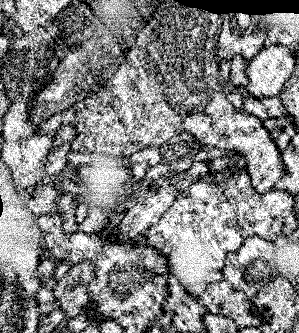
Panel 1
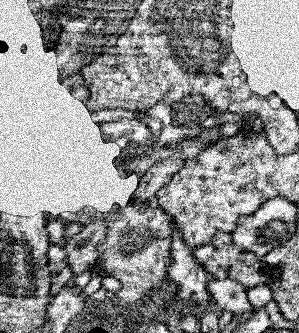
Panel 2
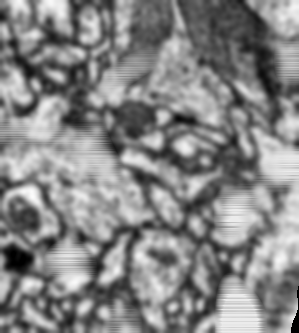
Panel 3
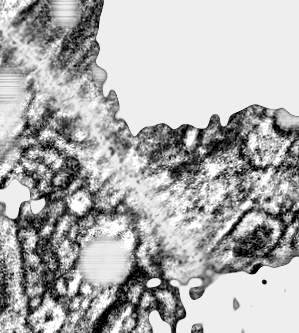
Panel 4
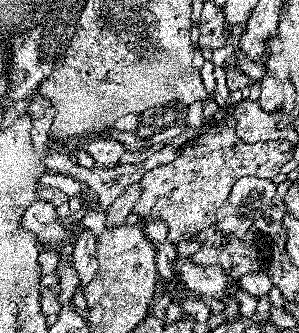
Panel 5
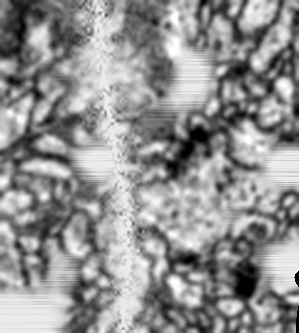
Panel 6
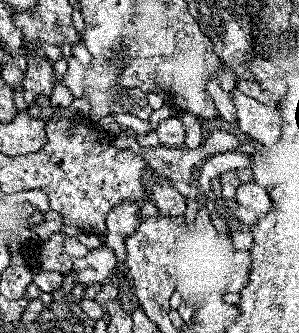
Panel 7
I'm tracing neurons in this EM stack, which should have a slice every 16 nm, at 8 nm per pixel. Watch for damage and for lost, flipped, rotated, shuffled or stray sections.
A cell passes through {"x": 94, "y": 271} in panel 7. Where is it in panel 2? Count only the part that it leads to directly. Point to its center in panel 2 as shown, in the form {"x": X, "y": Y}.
{"x": 229, "y": 296}

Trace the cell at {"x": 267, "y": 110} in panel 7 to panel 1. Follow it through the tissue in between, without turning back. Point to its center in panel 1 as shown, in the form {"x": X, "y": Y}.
{"x": 22, "y": 158}

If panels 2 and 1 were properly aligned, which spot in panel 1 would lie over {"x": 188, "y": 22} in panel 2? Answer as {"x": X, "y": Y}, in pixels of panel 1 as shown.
{"x": 180, "y": 65}

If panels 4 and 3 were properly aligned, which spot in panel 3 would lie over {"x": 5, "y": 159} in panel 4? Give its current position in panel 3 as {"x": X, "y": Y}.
{"x": 269, "y": 195}

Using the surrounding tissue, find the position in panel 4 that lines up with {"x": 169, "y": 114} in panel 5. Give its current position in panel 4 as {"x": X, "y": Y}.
{"x": 166, "y": 133}

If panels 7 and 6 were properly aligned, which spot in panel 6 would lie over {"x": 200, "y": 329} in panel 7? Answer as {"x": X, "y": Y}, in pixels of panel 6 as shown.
{"x": 71, "y": 314}

